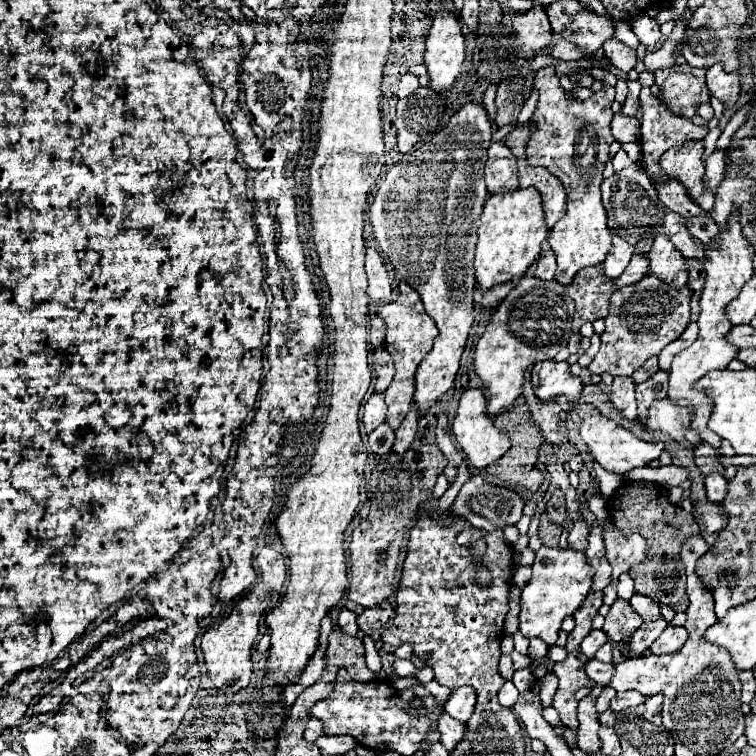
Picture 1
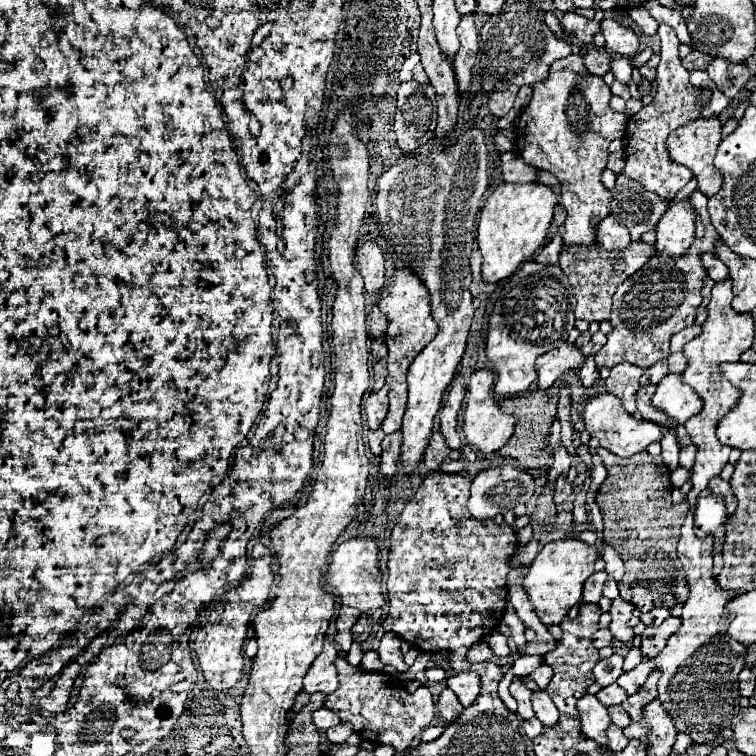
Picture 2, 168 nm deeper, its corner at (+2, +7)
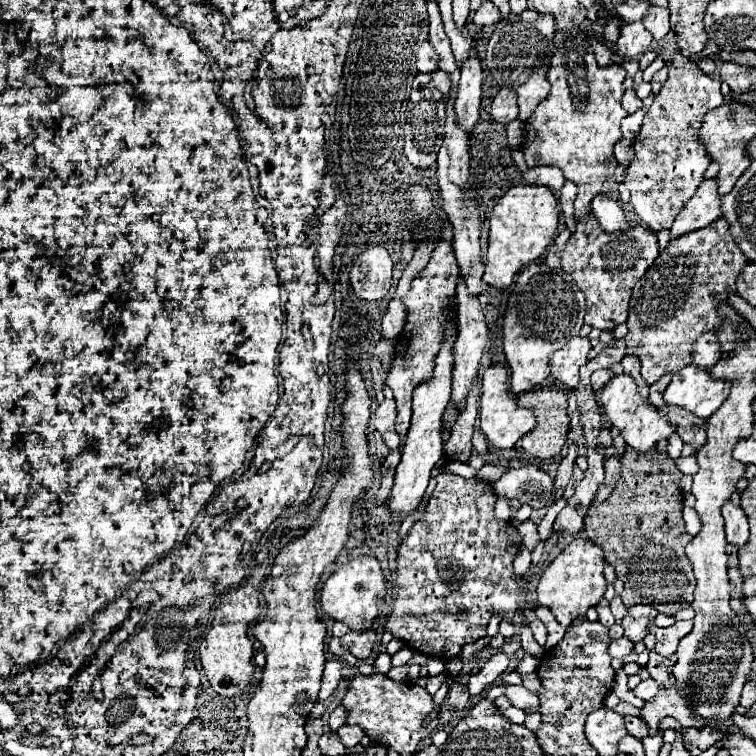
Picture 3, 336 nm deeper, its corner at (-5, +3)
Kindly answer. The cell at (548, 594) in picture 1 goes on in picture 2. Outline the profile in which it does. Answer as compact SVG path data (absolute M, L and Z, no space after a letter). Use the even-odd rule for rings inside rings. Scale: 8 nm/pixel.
M575 537L547 543L541 549L541 553L533 559L529 575L525 577L525 591L531 603L535 605L537 617L541 619L543 625L559 625L563 617L569 613L569 609L581 601L583 583L595 571L593 567L595 559L597 559L597 549Z

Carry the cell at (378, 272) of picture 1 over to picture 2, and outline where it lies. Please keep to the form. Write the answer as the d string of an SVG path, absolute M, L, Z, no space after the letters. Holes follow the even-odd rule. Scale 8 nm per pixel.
M365 241L355 249L353 265L363 275L369 293L379 291L385 285L385 257L375 241Z

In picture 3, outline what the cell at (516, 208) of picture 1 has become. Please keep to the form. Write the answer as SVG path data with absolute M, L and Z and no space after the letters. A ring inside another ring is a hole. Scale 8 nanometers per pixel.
M530 185L510 187L508 193L492 209L484 281L496 289L508 287L520 269L534 263L546 253L548 245L552 243L552 237L556 235L558 217L560 217L558 199L548 187Z

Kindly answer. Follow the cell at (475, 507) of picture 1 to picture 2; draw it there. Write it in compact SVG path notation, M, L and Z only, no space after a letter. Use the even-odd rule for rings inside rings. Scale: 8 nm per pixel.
M501 465L481 471L471 485L469 511L475 519L485 521L519 503L527 503L535 493L535 479L519 467Z

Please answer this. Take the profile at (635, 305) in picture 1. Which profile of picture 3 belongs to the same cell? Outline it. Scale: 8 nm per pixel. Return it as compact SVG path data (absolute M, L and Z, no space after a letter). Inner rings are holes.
M718 219L704 229L672 239L656 263L634 285L624 343L628 355L638 357L642 377L650 385L662 375L690 365L692 343L700 333L718 329L718 303L726 299L728 289L734 289L736 275L746 263L746 257L728 233L728 223Z

